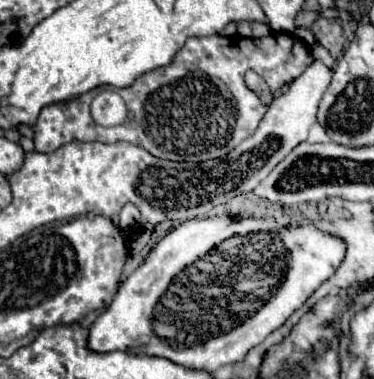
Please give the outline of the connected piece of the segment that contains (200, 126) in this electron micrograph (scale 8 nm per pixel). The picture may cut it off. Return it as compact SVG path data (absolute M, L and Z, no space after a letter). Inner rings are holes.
M271 31L271 35L259 39L239 35L189 37L169 65L143 73L131 87L115 89L121 93L131 121L113 129L97 125L89 113L93 97L105 89L97 87L73 101L53 103L41 109L31 127L35 151L53 153L73 139L103 143L129 141L159 159L193 163L217 159L233 151L243 139L251 137L267 111L259 97L245 87L245 71L253 69L269 83L271 91L279 91L283 85L295 81L313 61L315 59L305 41L281 31Z

